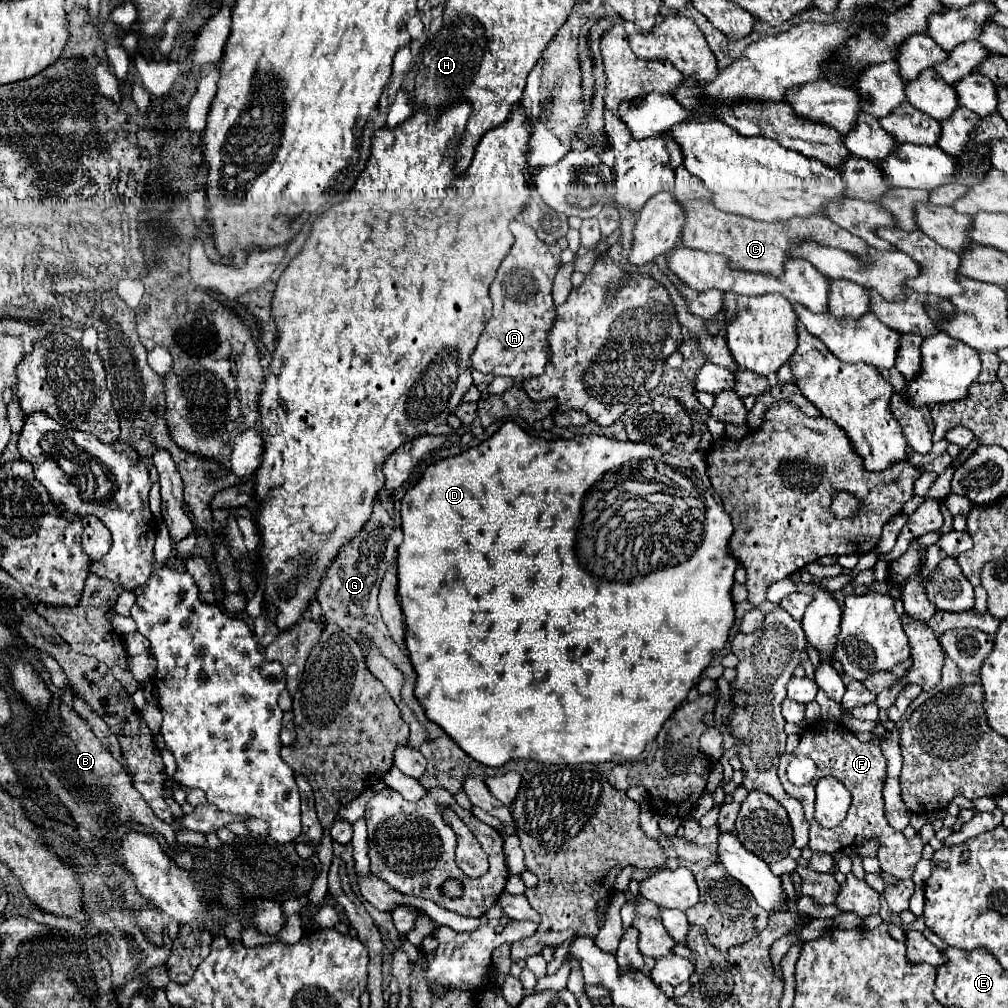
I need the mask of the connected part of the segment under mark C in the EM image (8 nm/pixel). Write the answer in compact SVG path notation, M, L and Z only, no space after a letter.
M683 166L675 170L675 188L671 194L685 210L685 226L681 230L683 246L723 254L727 262L739 270L753 270L753 272L779 276L783 272L785 260L789 260L787 248L797 246L809 238L823 246L841 248L853 254L863 254L867 250L867 244L861 238L855 238L853 234L839 228L825 216L791 218L789 222L759 222L753 218L743 218L743 216L715 210L715 206L709 202L709 192L703 188L699 178L691 176Z

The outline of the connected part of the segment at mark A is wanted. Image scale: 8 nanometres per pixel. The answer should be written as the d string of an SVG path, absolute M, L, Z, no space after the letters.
M519 220L511 222L511 232L515 236L515 244L501 262L491 284L493 316L471 352L471 368L481 374L523 380L541 376L547 358L551 358L547 330L551 330L551 322L555 322L551 286L555 272L561 266L561 248L557 244L541 242L535 230Z

